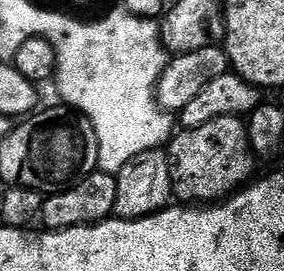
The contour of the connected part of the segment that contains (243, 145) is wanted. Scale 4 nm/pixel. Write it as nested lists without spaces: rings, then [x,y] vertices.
[[[220,117],[209,125],[175,132],[168,142],[170,191],[182,203],[218,203],[251,180],[256,158],[250,152],[245,120]]]

